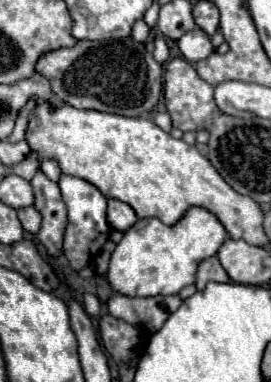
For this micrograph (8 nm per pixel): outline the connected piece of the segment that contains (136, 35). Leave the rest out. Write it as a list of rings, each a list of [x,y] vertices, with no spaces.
[[[136,20],[134,26],[132,26],[132,38],[136,42],[144,42],[148,38],[148,34],[150,34],[150,28],[146,26],[146,22],[144,20]]]

